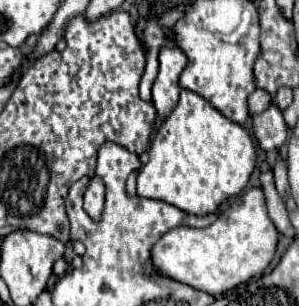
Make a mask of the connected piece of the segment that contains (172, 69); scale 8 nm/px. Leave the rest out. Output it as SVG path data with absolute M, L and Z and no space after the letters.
M159 49L159 75L153 85L153 105L161 119L165 119L179 101L179 75L187 65L187 57L181 49Z

